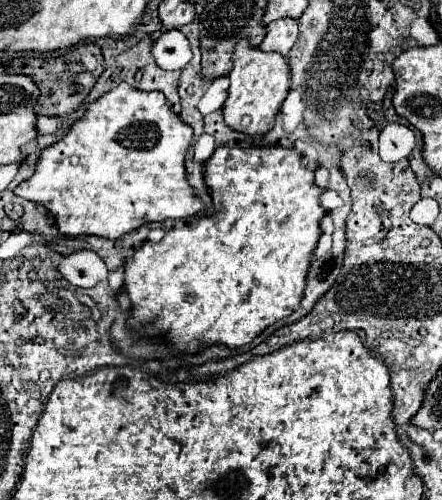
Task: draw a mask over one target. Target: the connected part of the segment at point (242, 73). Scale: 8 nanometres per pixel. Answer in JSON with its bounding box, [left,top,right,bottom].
[223,42,289,136]

